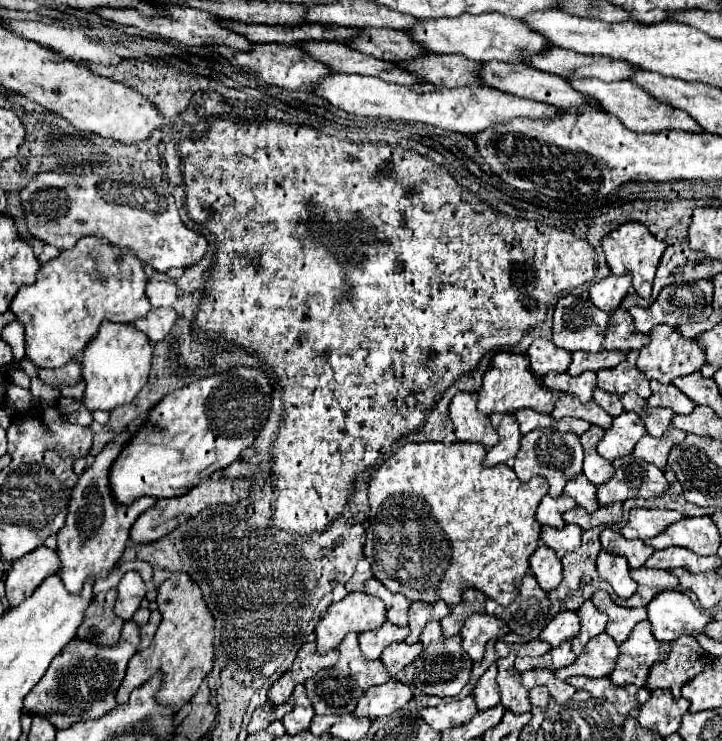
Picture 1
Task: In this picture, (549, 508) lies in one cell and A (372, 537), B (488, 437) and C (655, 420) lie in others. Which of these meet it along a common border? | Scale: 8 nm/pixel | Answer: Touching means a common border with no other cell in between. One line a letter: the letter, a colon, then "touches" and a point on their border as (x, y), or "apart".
A: touches (536, 509)
B: apart
C: apart

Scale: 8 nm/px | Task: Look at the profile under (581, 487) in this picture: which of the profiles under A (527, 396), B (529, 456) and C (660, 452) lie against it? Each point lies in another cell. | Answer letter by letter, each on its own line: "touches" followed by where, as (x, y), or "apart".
A: apart
B: touches (569, 480)
C: apart

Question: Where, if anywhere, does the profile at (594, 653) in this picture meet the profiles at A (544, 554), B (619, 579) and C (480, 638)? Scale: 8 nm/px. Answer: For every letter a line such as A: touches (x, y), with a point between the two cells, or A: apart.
A: apart
B: apart
C: apart

